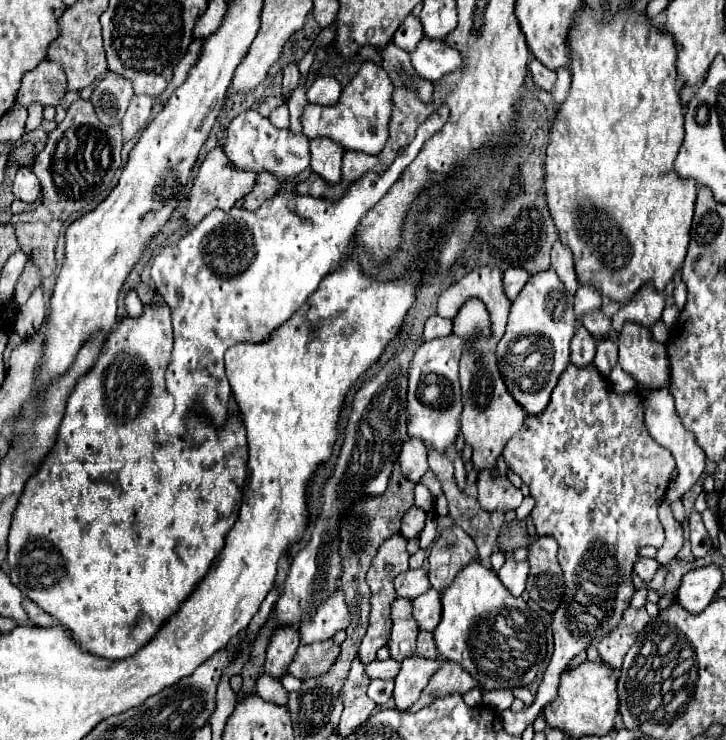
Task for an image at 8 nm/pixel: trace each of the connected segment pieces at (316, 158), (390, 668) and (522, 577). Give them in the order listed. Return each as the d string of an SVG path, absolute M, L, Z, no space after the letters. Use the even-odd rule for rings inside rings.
M316 137L310 141L310 155L312 155L312 171L322 175L328 185L338 185L342 179L342 155L344 147L328 137Z
M388 659L388 661L372 661L366 665L366 675L370 679L394 679L396 677L396 661Z
M506 559L504 567L498 571L498 577L512 595L522 595L528 577L528 563L526 561L514 563L512 559Z

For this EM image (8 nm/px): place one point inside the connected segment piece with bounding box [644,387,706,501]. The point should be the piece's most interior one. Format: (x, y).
(661, 417)

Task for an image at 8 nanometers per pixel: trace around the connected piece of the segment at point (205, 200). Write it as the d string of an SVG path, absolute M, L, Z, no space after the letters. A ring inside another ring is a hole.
M222 147L212 149L200 165L200 173L196 173L196 177L192 181L190 195L188 195L188 207L184 211L184 219L188 221L188 225L196 225L212 209L224 209L226 211L226 209L234 207L238 201L242 201L252 191L252 187L256 183L256 177L258 177L258 173L254 173L254 171L240 171L240 169L232 167L232 163L228 161Z

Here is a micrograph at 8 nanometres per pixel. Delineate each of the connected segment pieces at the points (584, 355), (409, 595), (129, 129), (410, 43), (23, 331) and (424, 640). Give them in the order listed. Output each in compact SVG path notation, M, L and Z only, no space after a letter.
M578 325L570 349L572 349L572 363L574 363L576 367L584 367L584 365L592 363L592 359L594 359L596 339L586 331L586 327Z
M408 569L406 573L394 579L394 585L396 585L398 597L404 597L408 601L414 601L416 597L420 597L430 589L428 575L424 569Z
M134 95L128 111L122 119L122 135L124 141L130 141L138 131L142 131L150 119L150 109L152 109L154 99L148 95Z
M408 15L408 19L398 27L398 31L394 33L392 43L408 53L412 53L416 49L416 45L422 41L422 27L420 21L414 15Z
M38 287L32 297L20 307L14 329L22 339L28 339L30 333L38 333L42 323L46 319L46 303L44 303L44 295L42 289Z
M420 631L418 635L418 645L416 645L416 655L424 657L424 659L436 659L438 651L436 651L436 643L434 643L434 635L428 631Z

